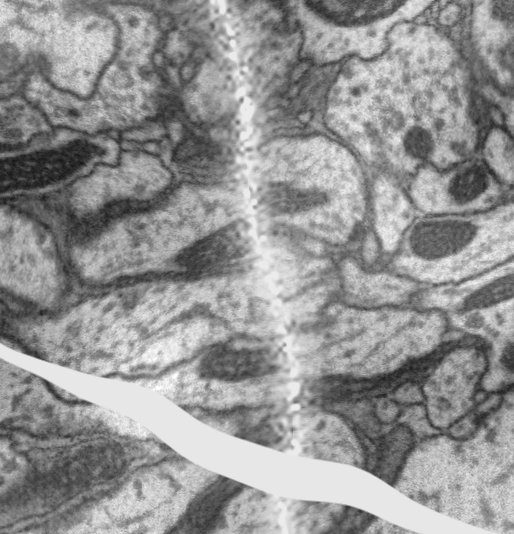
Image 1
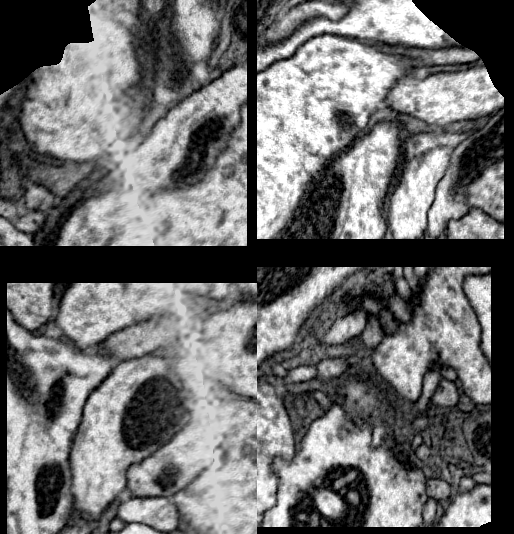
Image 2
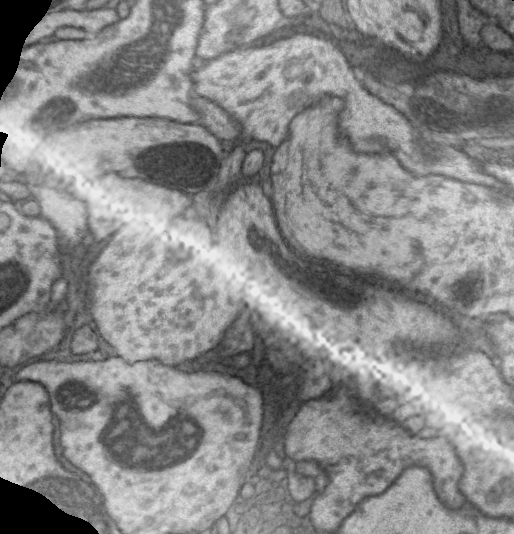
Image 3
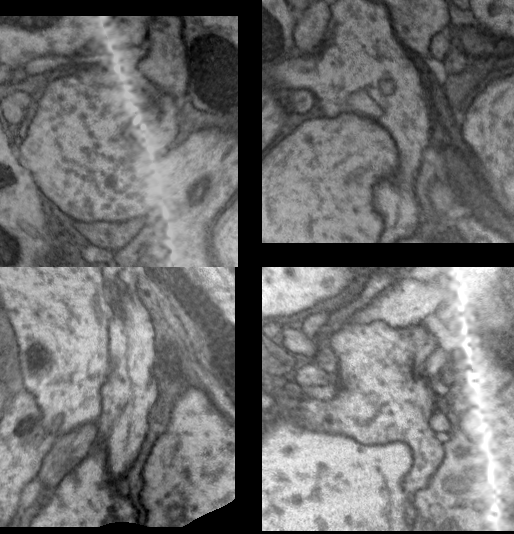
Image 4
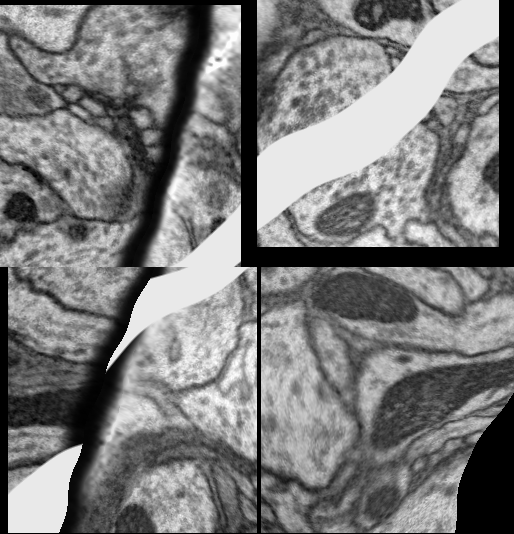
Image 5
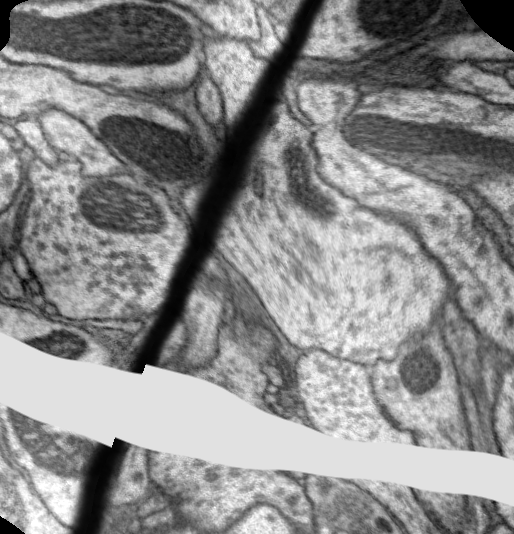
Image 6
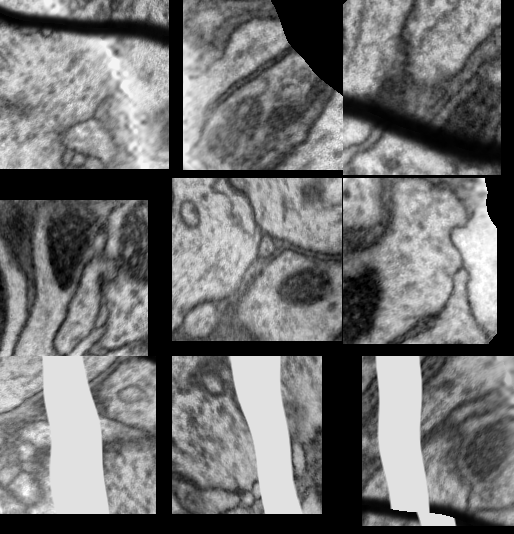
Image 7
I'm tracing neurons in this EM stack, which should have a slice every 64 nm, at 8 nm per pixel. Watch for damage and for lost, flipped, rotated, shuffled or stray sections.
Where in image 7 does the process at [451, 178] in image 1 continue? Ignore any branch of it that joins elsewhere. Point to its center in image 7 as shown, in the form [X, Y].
[80, 319]

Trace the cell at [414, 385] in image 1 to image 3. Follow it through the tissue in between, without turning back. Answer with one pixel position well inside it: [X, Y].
[290, 6]

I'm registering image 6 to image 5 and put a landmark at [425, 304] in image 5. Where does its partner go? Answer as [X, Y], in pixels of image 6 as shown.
[88, 127]

